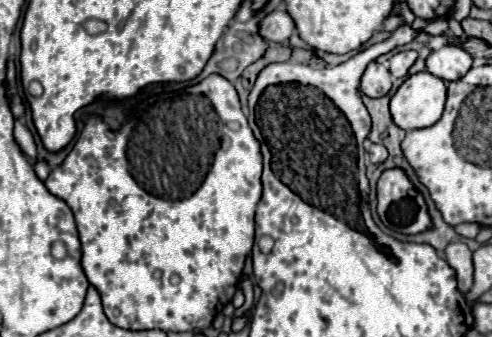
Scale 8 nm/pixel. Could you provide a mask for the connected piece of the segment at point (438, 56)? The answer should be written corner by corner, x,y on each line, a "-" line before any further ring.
444,46
440,50
434,50
426,58
426,68
430,74
442,78
442,80
458,80
462,78
472,66
472,56
462,46

